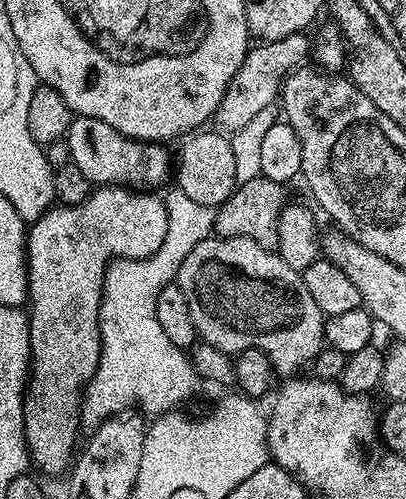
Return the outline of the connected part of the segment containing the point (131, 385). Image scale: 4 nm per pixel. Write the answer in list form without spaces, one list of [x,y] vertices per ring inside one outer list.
[[[179,189],[172,190],[166,190],[163,195],[167,209],[167,237],[163,237],[159,249],[155,249],[155,253],[146,259],[115,259],[105,270],[101,308],[97,318],[101,334],[101,356],[99,365],[83,390],[80,404],[81,421],[86,428],[97,428],[106,419],[130,409],[136,409],[149,417],[164,415],[180,408],[180,403],[197,391],[199,376],[195,373],[190,356],[182,348],[171,345],[170,339],[164,335],[159,326],[159,316],[155,314],[155,301],[159,299],[160,290],[176,280],[177,270],[183,265],[187,253],[191,253],[199,241],[214,234],[213,222],[217,212],[207,205],[191,201],[191,197]]]

